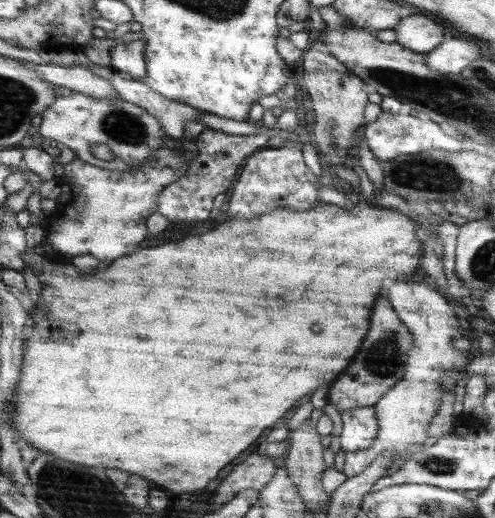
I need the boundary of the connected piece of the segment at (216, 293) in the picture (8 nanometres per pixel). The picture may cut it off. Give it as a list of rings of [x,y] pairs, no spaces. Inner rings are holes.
[[[358,202],[352,212],[332,206],[310,208],[308,212],[290,212],[276,210],[264,216],[256,216],[252,220],[230,220],[210,230],[208,234],[188,236],[180,242],[164,244],[158,248],[146,248],[132,256],[124,256],[116,260],[116,264],[106,270],[98,270],[94,274],[80,274],[75,266],[51,263],[50,259],[38,254],[34,248],[27,248],[22,258],[35,268],[43,284],[42,300],[36,309],[36,324],[33,325],[34,336],[28,340],[26,356],[24,356],[24,374],[18,388],[16,406],[16,426],[22,436],[38,446],[42,452],[52,456],[60,456],[62,460],[72,460],[78,464],[106,466],[118,468],[124,472],[140,474],[156,484],[168,494],[198,494],[208,490],[208,484],[220,476],[222,468],[230,469],[230,462],[246,450],[262,430],[270,428],[298,398],[310,394],[318,386],[330,384],[344,371],[356,354],[364,334],[366,334],[366,316],[378,292],[382,288],[382,280],[406,281],[412,279],[421,259],[423,244],[420,244],[412,219],[398,212],[390,212],[384,208],[368,206],[366,202]]]

